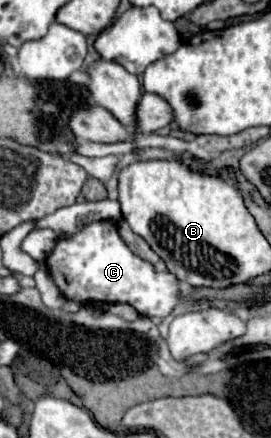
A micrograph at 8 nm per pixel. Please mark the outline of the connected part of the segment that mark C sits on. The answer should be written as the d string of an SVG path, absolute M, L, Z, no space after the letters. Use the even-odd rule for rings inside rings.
M109 220L91 222L77 234L59 238L45 262L59 292L69 300L87 306L123 302L133 306L141 316L165 318L183 296L183 284L171 272L157 272L151 262L133 254L117 234L115 222Z

